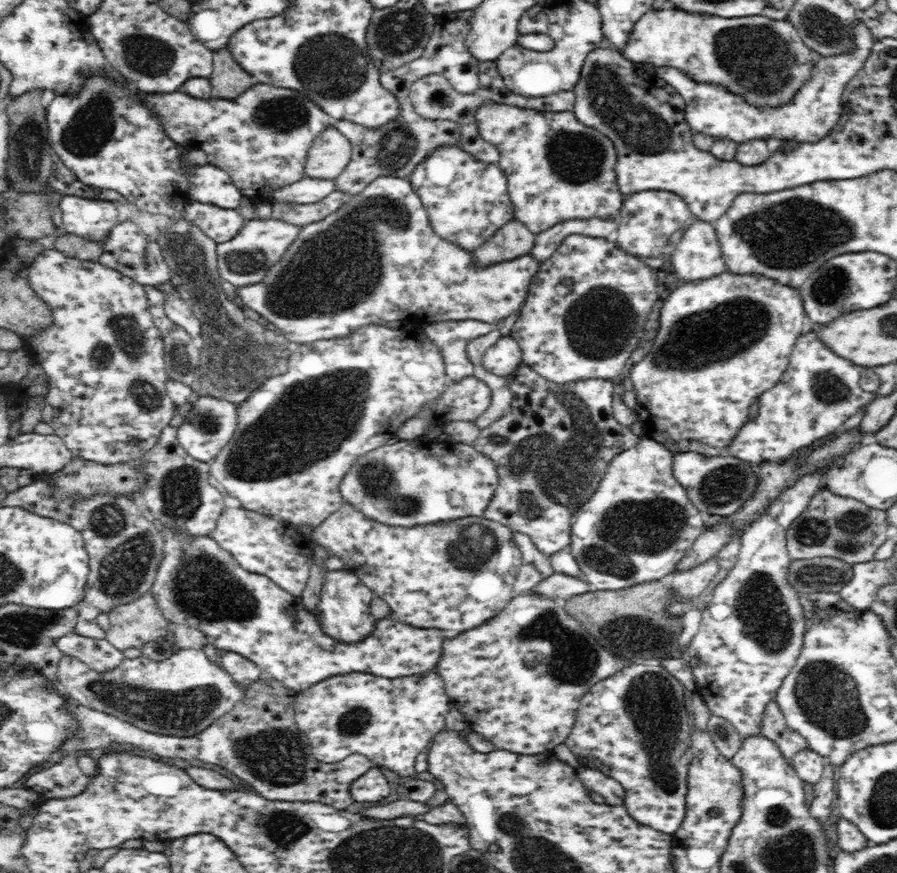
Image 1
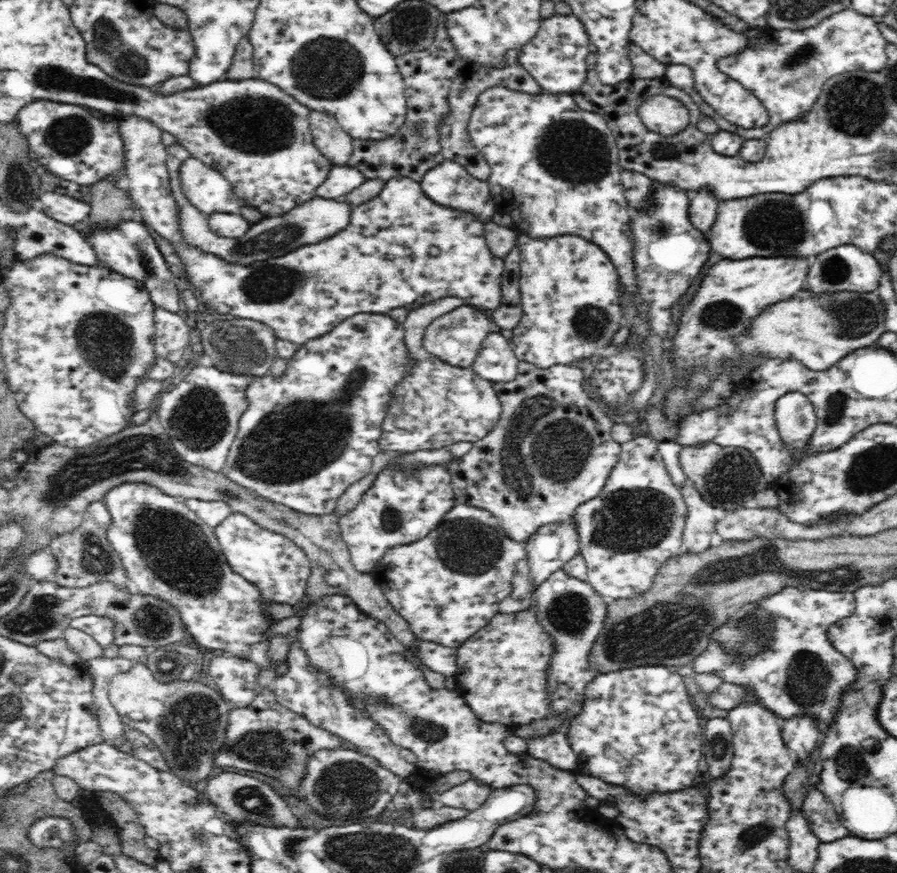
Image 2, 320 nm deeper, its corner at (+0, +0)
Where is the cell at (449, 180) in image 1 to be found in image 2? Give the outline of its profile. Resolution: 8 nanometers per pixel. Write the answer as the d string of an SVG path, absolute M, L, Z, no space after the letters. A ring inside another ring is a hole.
M444 159L439 165L431 168L421 180L421 189L428 198L436 204L449 206L462 212L473 212L480 220L488 220L496 213L494 201L490 197L490 189L486 181L478 180L470 175L464 167L456 161Z

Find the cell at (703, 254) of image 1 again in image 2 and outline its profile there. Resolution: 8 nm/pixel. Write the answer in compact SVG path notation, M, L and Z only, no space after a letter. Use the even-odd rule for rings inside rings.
M700 188L696 192L689 194L690 206L689 213L690 222L704 234L708 234L717 214L717 208L720 200L715 198L711 190Z

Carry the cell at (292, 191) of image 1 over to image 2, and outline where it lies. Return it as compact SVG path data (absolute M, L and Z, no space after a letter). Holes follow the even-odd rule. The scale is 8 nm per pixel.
M333 165L326 180L316 189L315 196L339 199L357 189L367 178L358 168L350 165Z

